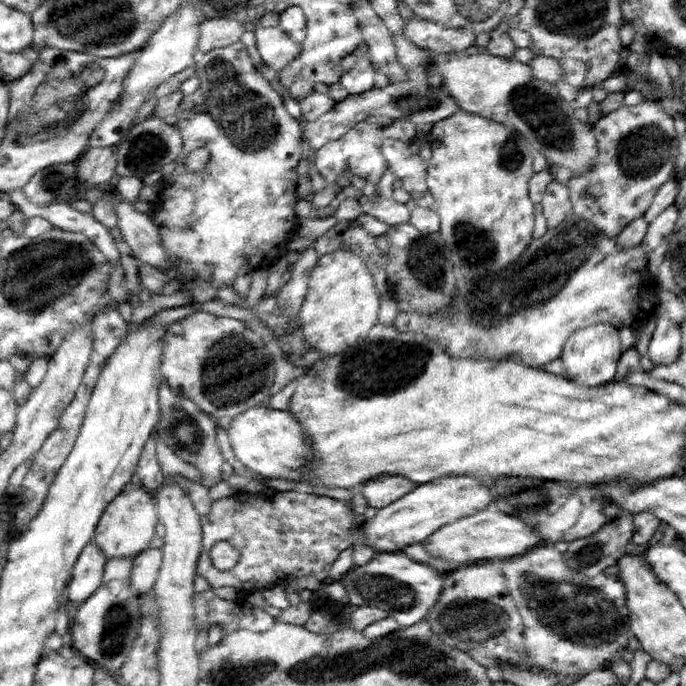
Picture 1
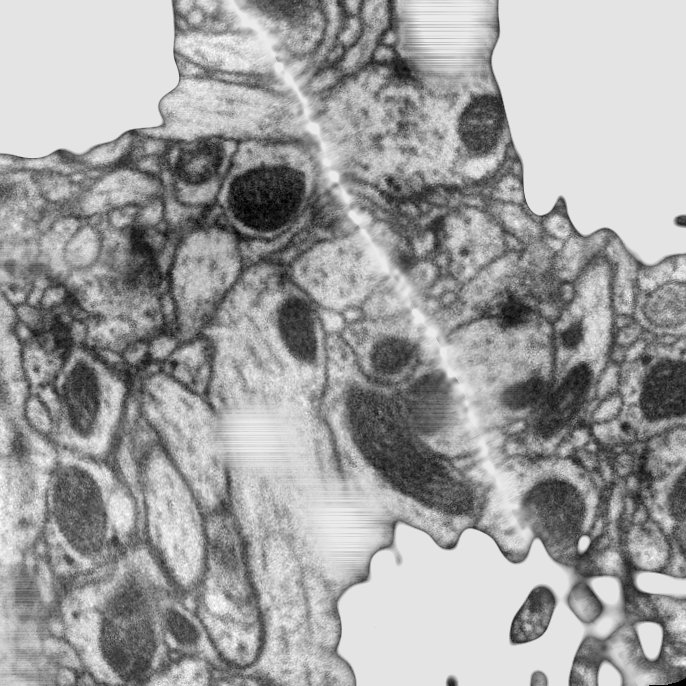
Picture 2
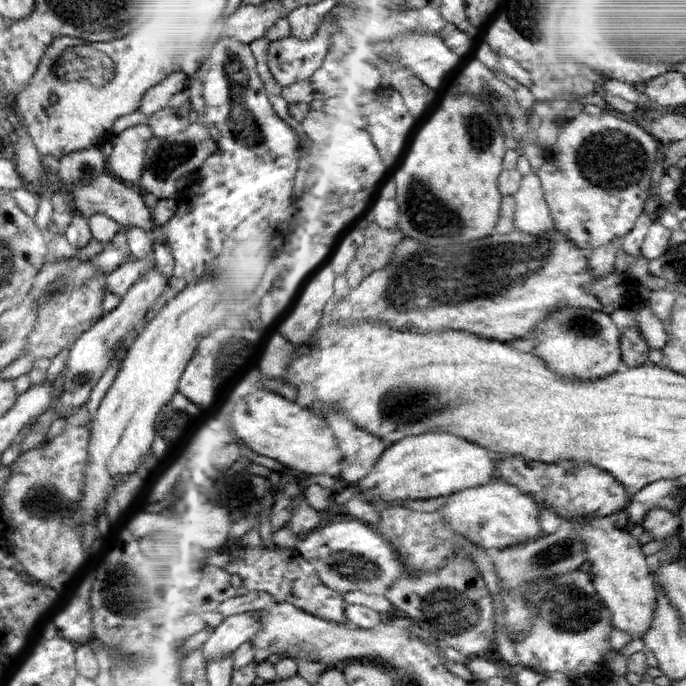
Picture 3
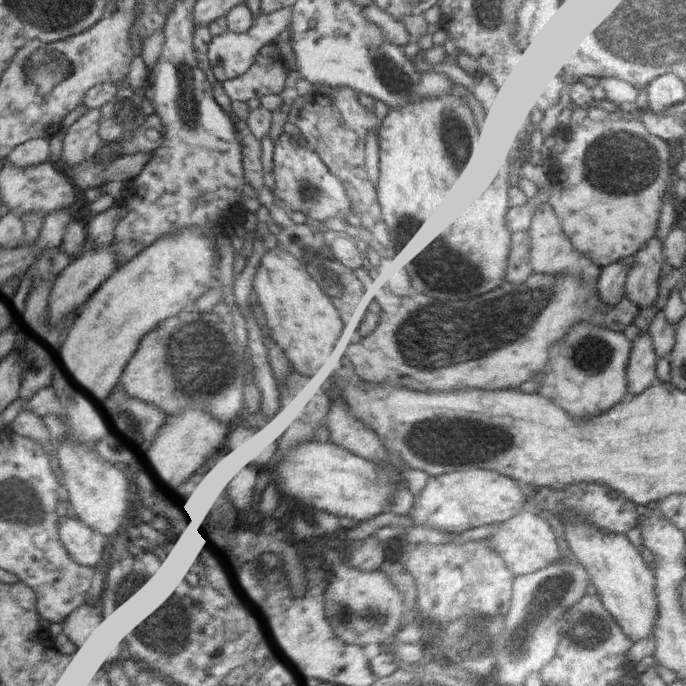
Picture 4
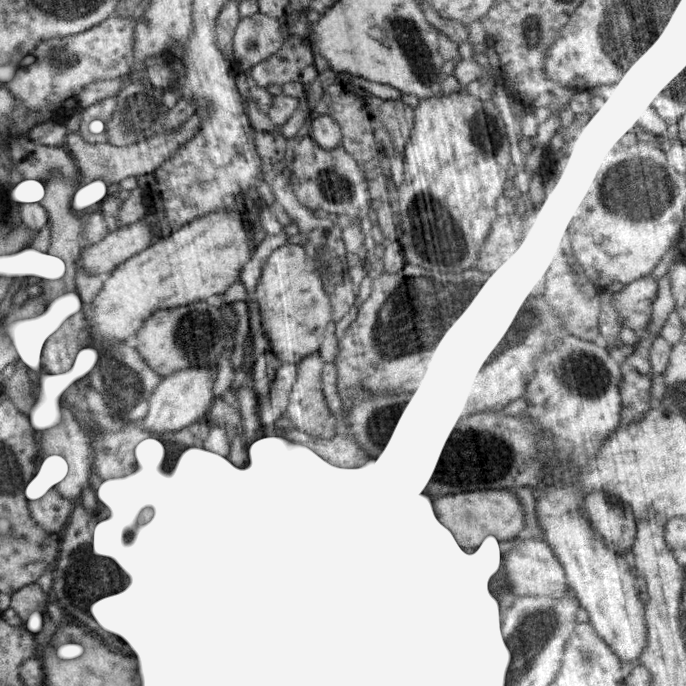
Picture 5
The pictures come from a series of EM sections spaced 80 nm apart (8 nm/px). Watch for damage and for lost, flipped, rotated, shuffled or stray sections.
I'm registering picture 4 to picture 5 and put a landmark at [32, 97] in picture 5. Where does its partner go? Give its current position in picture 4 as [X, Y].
[20, 110]

